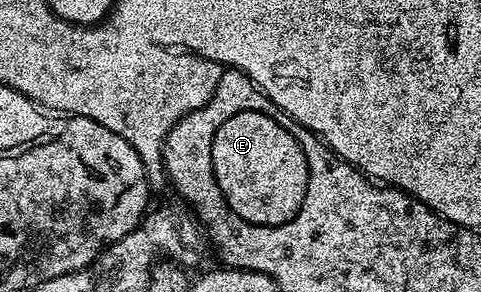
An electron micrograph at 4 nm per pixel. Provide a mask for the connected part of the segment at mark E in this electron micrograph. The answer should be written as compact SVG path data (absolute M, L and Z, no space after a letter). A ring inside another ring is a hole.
M252 110L233 114L233 118L225 118L225 122L221 122L221 126L215 129L211 153L217 186L232 210L245 222L272 228L289 222L301 210L309 182L309 166L294 131L278 124L273 117L266 116L267 114L263 110Z

